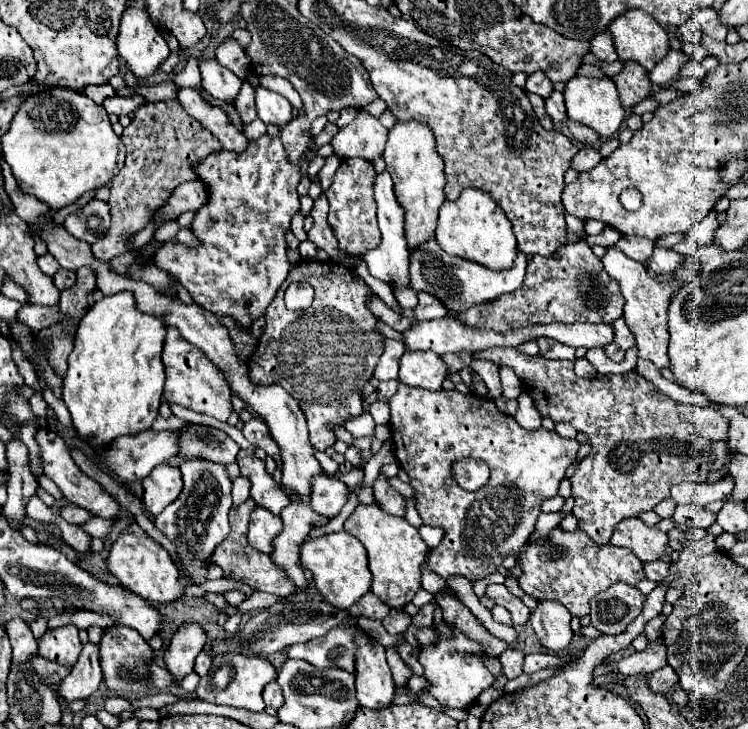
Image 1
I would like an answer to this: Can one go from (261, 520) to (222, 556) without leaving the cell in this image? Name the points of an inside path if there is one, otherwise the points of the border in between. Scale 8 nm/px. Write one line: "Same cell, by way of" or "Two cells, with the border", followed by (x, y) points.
Two cells, with the border (255, 506), (253, 512), (251, 513), (251, 518), (249, 521), (247, 541), (253, 549), (259, 550), (261, 553), (271, 555)

